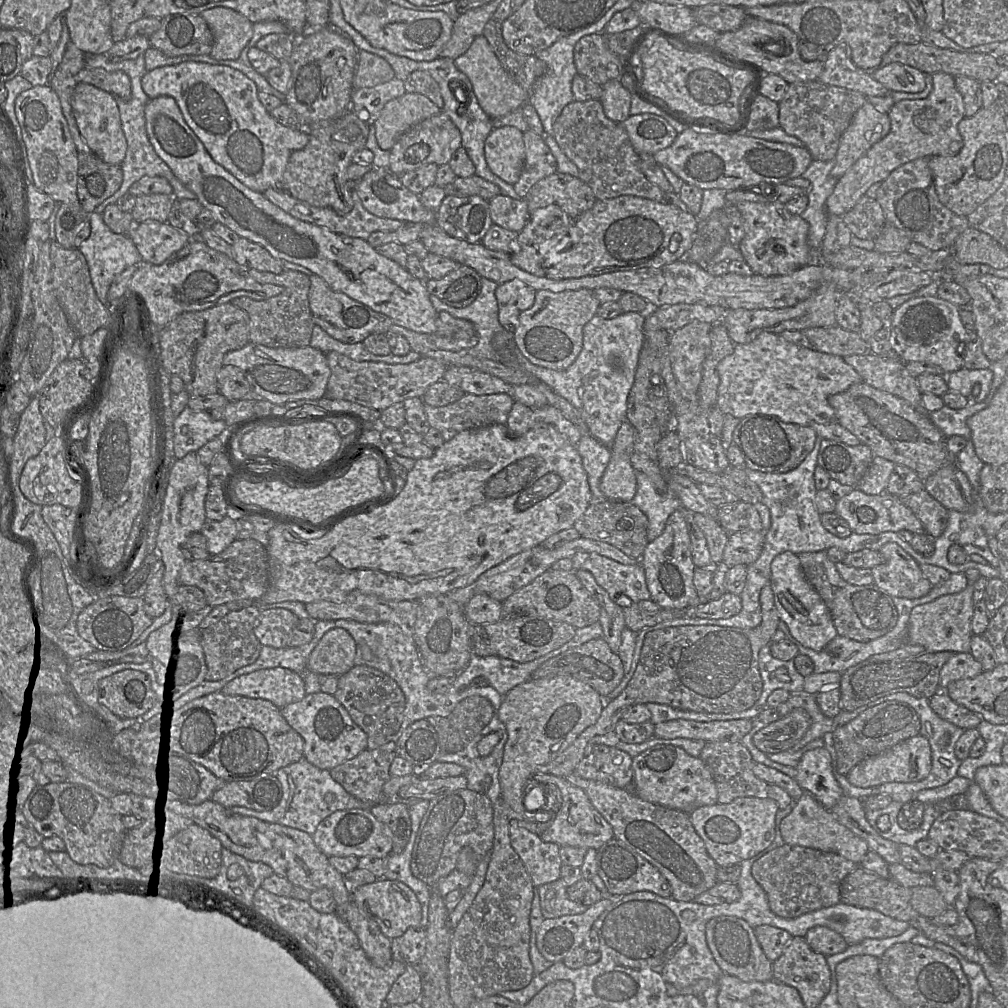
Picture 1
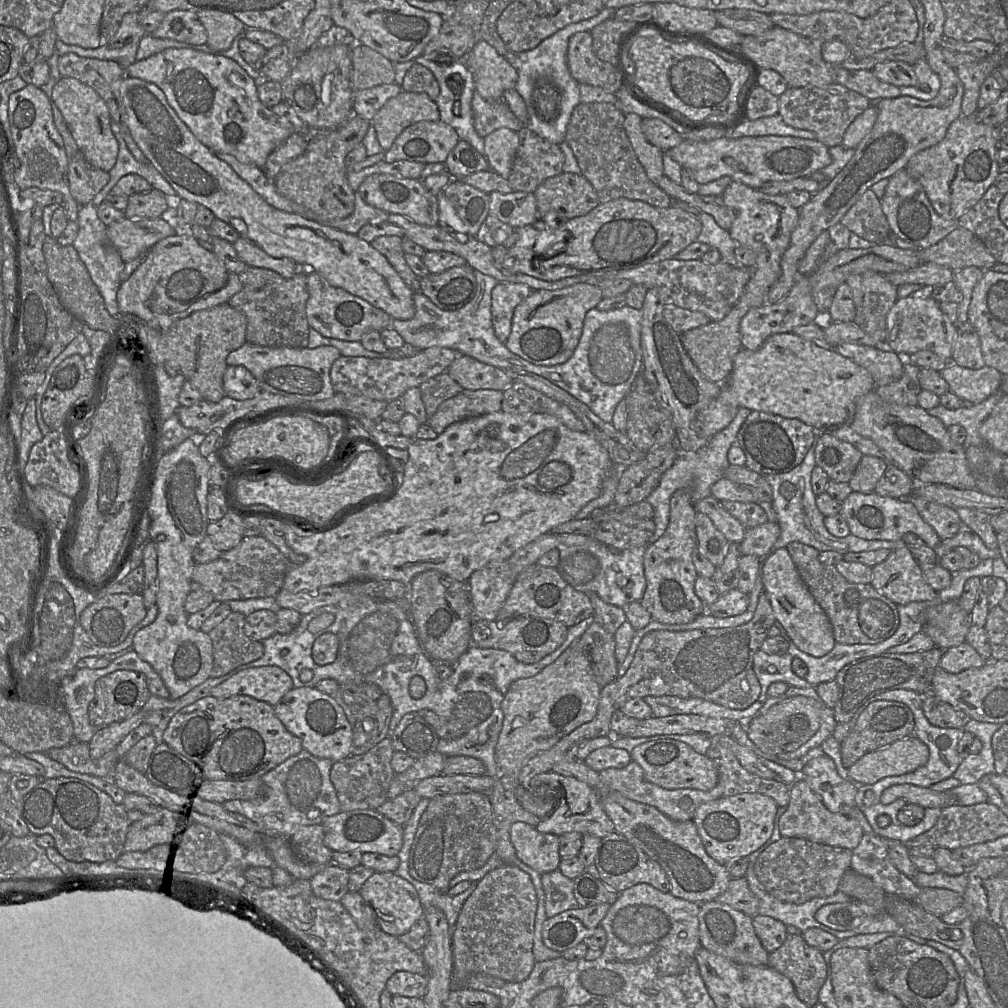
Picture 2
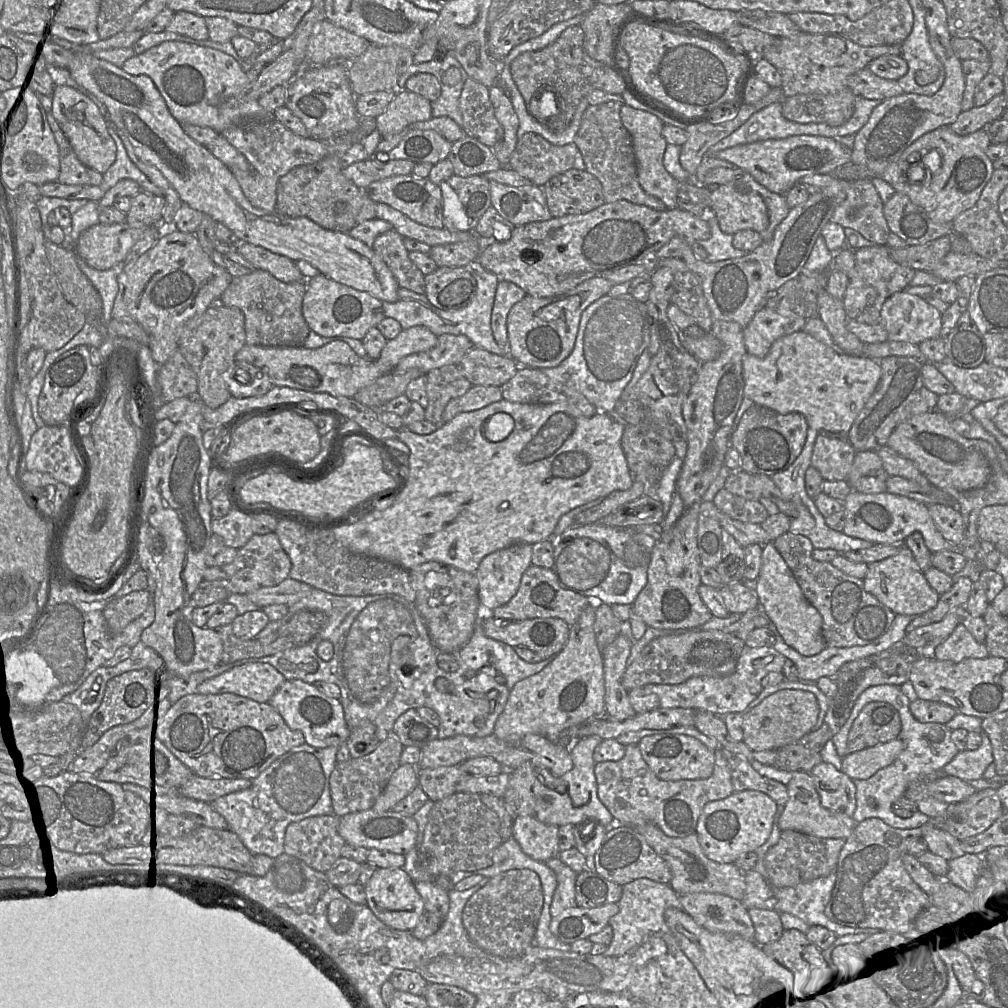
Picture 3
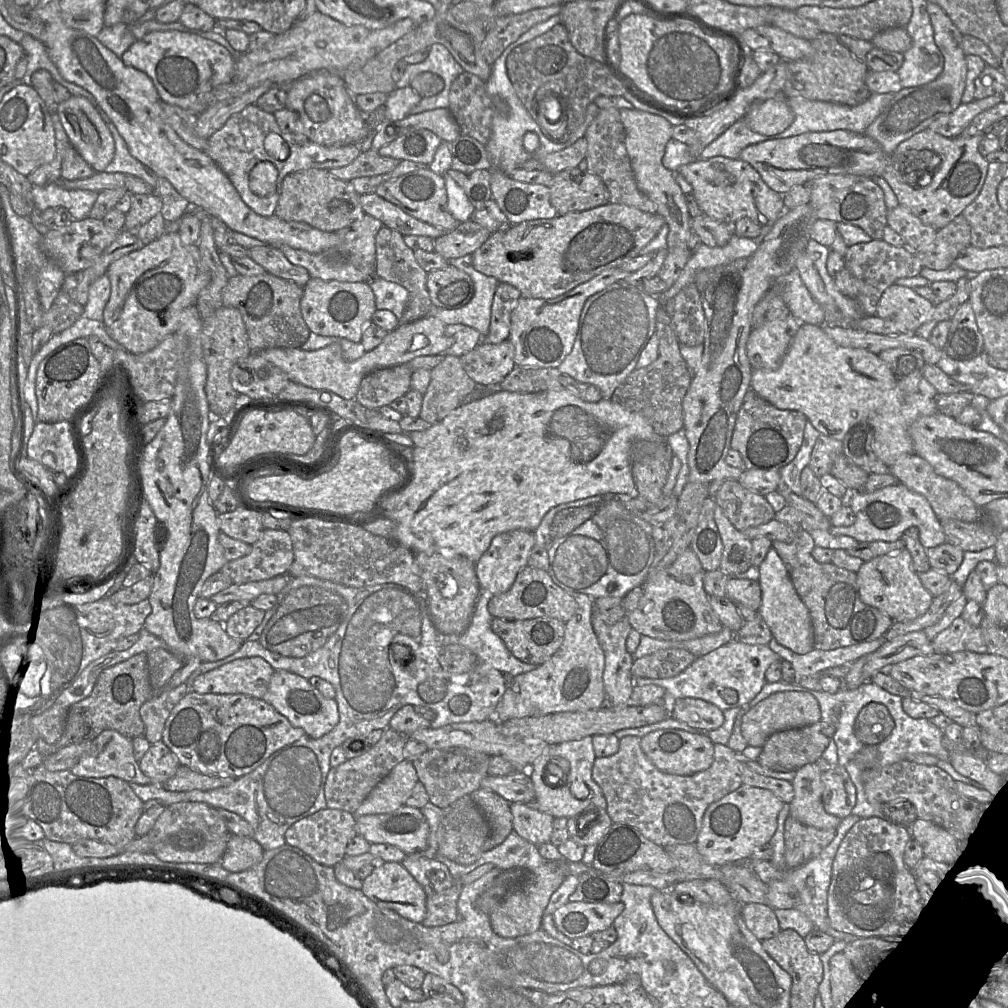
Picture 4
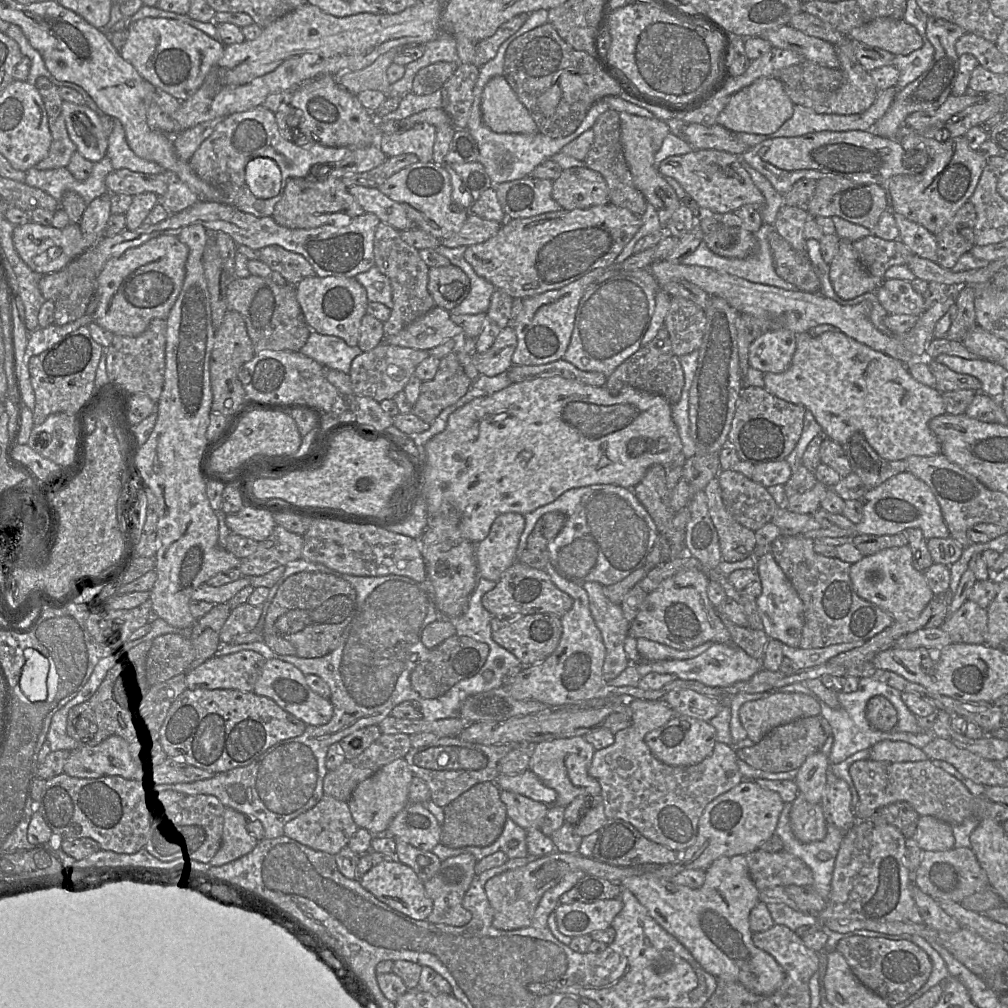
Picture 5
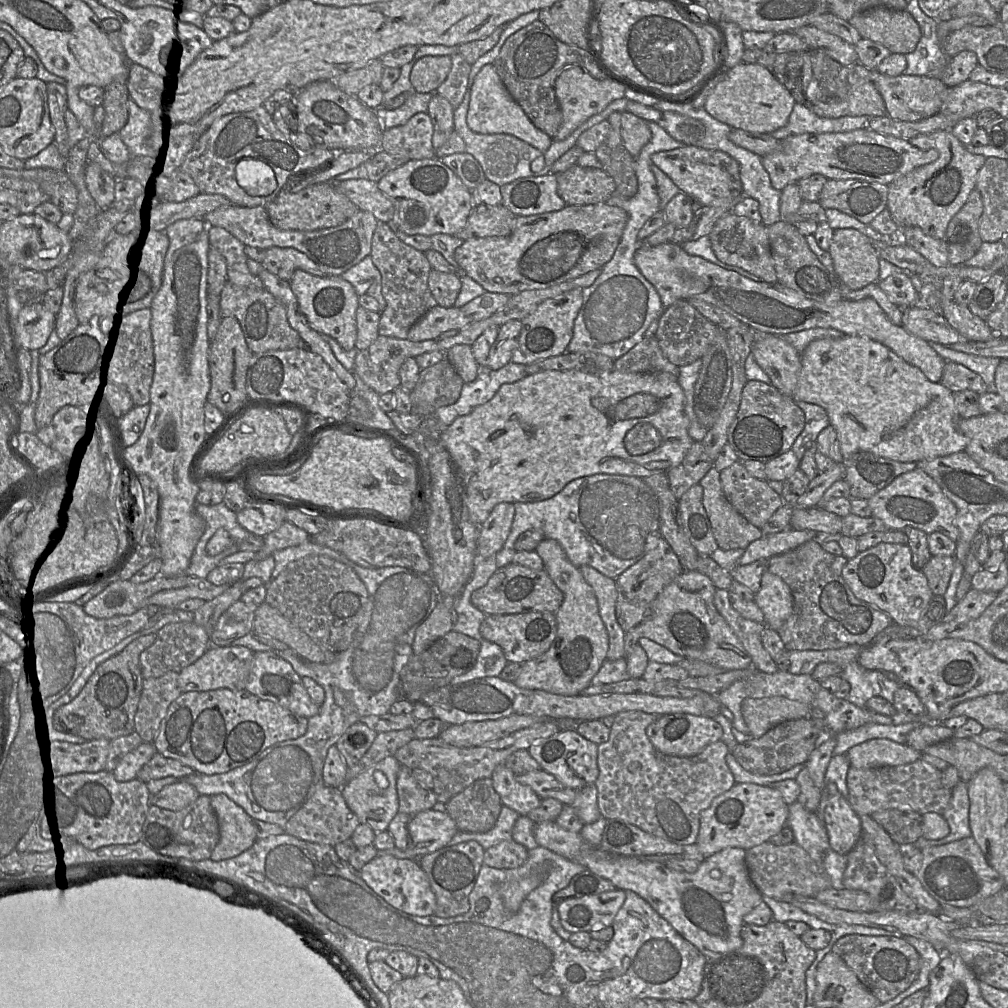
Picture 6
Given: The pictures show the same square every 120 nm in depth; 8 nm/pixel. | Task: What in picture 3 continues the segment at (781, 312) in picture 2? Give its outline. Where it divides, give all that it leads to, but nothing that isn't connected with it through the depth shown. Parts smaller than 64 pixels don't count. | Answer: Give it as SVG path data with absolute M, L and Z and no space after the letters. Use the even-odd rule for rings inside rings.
M761 308L744 330L747 353L760 358L766 356L774 341L802 330L806 320L798 315L783 316L770 308Z

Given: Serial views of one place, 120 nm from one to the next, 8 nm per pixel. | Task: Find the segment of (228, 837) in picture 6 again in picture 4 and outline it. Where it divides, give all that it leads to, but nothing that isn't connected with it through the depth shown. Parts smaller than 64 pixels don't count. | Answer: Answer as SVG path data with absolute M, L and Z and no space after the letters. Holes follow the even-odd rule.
M231 834L220 863L230 872L242 872L258 864L263 853L264 849L253 838Z

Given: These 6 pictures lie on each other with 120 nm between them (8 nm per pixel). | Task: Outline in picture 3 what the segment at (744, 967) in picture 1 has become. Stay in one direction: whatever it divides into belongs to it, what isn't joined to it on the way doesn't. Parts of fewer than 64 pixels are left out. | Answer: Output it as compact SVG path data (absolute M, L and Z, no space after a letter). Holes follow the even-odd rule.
M696 892L680 895L681 908L701 927L755 942L755 929L741 901L730 896Z

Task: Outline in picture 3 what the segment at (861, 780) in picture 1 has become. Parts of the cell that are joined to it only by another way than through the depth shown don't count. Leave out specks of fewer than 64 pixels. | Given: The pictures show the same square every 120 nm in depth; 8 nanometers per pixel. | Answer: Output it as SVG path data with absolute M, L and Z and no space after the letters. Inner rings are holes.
M897 738L887 743L848 754L842 759L842 771L852 780L866 780L892 764L904 748Z

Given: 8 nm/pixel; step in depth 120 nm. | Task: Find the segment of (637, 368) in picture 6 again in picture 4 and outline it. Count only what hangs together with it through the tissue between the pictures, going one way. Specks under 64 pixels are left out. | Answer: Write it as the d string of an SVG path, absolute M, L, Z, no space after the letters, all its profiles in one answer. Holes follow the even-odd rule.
M662 305L656 313L655 333L659 339L657 359L647 367L634 370L615 389L611 400L644 416L658 435L668 438L684 427L682 402L693 375L680 353L671 317Z

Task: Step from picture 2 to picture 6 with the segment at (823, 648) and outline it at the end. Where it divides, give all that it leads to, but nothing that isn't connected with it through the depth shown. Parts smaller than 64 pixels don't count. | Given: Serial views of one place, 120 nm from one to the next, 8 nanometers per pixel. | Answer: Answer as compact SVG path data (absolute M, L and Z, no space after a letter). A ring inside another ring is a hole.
M766 570L761 588L755 594L755 603L764 614L764 623L778 631L793 612L793 596L790 587L777 575Z

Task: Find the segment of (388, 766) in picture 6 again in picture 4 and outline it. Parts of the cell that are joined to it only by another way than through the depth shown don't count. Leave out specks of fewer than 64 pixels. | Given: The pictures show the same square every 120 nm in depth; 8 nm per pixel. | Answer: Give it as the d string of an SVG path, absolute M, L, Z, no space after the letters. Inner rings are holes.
M402 760L371 791L354 816L386 814L405 806L406 799L418 781L412 761Z

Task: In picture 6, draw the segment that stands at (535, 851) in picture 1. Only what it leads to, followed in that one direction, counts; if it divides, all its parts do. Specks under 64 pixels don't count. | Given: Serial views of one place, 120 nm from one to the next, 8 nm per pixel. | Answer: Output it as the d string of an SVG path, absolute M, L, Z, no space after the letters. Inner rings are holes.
M505 764L495 768L491 779L502 805L520 816L527 816L540 805L541 798L529 786L519 783L516 775Z

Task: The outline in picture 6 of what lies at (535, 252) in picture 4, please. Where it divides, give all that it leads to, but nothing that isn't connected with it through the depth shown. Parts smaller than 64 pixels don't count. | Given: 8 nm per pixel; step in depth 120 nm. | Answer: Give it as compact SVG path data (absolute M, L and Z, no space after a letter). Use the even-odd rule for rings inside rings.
M605 202L566 205L554 212L516 216L509 235L465 240L455 250L454 257L459 268L486 291L514 296L601 269L613 257L627 221L624 209Z

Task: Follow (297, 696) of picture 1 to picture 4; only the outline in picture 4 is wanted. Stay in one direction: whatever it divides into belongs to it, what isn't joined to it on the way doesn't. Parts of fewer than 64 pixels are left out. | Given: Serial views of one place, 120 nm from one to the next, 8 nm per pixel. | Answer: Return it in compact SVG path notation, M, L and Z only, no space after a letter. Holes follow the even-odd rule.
M261 657L240 658L199 675L192 682L191 691L262 698L274 672L275 669Z

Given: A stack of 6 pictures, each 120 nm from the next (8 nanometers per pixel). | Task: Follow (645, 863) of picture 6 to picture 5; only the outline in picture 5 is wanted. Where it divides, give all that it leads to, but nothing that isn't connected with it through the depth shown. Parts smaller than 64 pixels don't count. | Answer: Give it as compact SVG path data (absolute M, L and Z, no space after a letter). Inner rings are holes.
M745 855L716 859L705 870L705 881L697 889L675 884L653 872L627 877L620 885L631 891L649 914L716 979L739 982L760 995L770 995L781 986L781 966L752 941L749 916L759 902L759 890L751 879Z

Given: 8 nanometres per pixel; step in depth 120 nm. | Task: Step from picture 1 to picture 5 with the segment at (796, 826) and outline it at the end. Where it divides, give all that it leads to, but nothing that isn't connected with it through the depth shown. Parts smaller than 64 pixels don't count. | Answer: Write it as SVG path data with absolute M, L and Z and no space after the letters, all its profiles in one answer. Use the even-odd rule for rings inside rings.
M819 751L807 757L798 769L794 781L799 793L802 793L808 802L821 802L827 786L826 772L829 765L829 756Z

